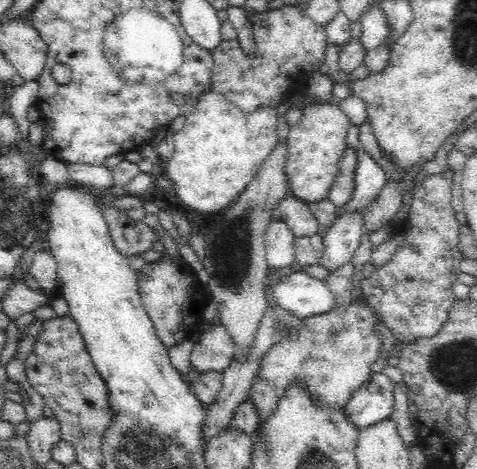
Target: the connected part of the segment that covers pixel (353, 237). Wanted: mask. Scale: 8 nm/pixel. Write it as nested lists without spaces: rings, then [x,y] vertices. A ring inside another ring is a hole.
[[[365,210],[361,213],[354,211],[353,213],[345,213],[343,216],[339,216],[335,219],[335,222],[331,224],[330,228],[322,234],[323,248],[321,258],[318,262],[319,266],[333,271],[335,268],[339,268],[339,266],[351,262],[355,250],[359,248],[359,240],[361,240],[361,235],[364,232],[364,226],[362,225],[364,213]]]

